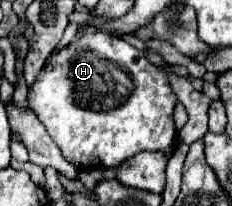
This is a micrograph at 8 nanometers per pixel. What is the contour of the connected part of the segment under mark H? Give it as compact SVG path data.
M89 29L79 41L73 41L69 47L59 51L59 55L51 55L49 61L53 61L53 65L47 65L39 73L33 89L29 91L29 109L45 125L51 139L61 149L63 157L77 169L117 167L119 161L133 157L141 149L173 153L177 137L173 109L177 105L177 95L173 93L167 75L175 73L189 79L187 67L155 65L143 51L131 47L125 39L93 29Z

